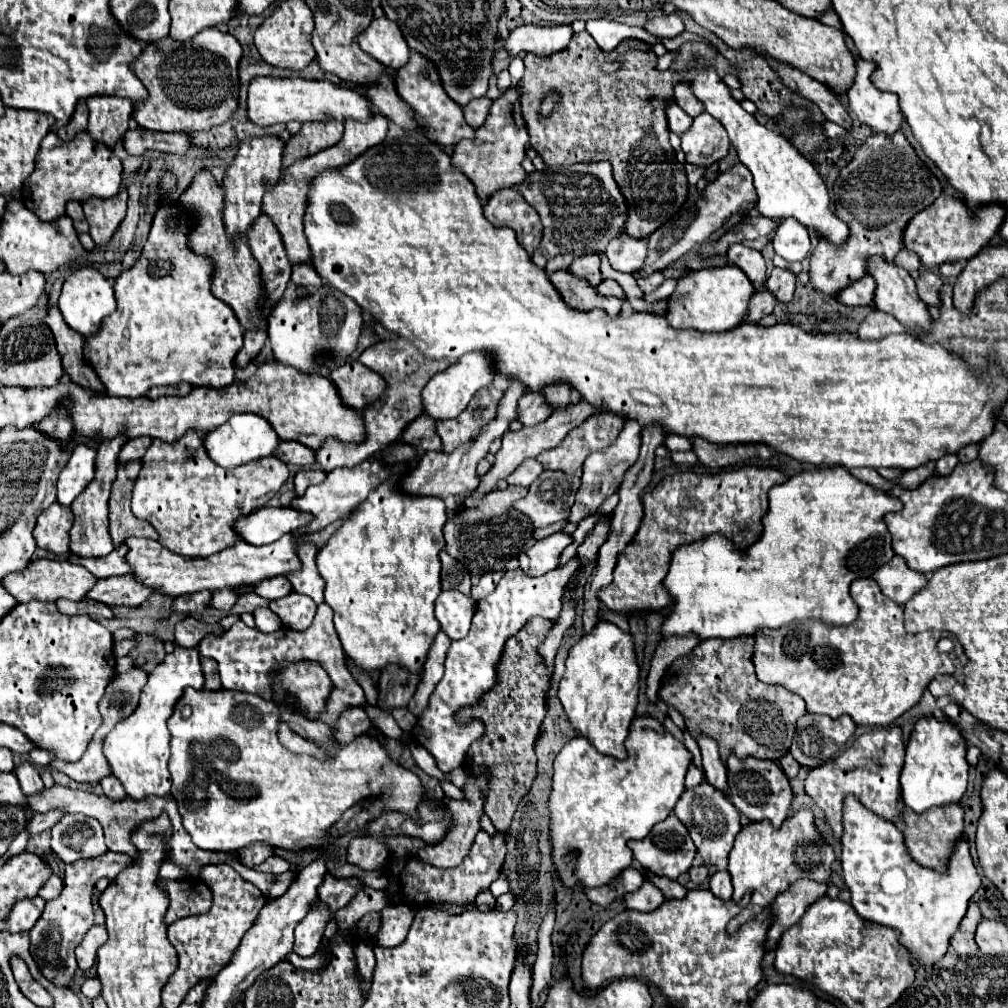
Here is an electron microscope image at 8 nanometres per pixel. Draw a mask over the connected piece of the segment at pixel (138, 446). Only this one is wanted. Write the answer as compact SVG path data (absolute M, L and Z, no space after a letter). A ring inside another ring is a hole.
M138 437L138 439L132 439L128 443L124 443L124 447L120 449L118 453L118 463L128 463L128 461L136 461L136 459L142 459L146 447L150 445L150 437Z

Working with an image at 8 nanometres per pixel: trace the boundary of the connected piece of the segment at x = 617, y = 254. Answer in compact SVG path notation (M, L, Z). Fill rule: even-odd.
M620 235L618 239L612 239L606 247L606 257L610 259L610 265L622 273L640 271L646 261L646 253L646 239L636 239L630 235Z

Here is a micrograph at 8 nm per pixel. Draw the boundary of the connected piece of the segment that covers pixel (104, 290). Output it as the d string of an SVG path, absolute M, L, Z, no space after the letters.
M82 267L64 281L58 307L60 307L60 313L66 321L66 325L72 331L80 333L82 337L92 337L102 329L104 319L116 311L116 299L114 299L112 283L108 279L104 279L96 269Z

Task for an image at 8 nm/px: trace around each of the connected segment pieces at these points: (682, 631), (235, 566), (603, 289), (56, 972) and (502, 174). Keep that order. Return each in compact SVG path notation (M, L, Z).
M828 467L828 469L814 469L814 471L802 471L800 475L794 475L790 477L786 483L780 483L780 485L774 485L770 489L770 507L768 507L768 513L764 516L764 533L760 535L760 539L744 549L744 551L738 551L734 547L734 543L730 539L726 539L724 535L718 535L718 533L712 533L704 539L698 539L694 543L688 543L688 545L680 545L678 551L672 553L672 561L670 561L670 571L668 575L664 577L662 585L664 589L668 591L668 595L672 597L672 607L670 607L670 613L664 617L664 623L662 623L662 639L666 637L672 637L672 635L678 635L678 637L686 637L690 633L694 633L700 641L706 641L706 639L736 639L736 637L742 637L742 635L756 635L758 631L762 629L780 629L782 625L788 625L792 621L806 621L806 619L820 619L822 623L826 625L850 625L856 617L858 617L858 607L856 603L852 601L850 597L850 583L856 579L856 577L872 577L872 573L884 565L884 561L888 563L892 557L894 557L894 551L892 551L892 539L890 539L890 533L886 529L886 523L884 523L884 515L890 513L890 511L900 511L902 509L902 503L894 497L890 497L888 493L884 491L878 491L878 489L872 489L870 485L858 481L856 477L852 477L844 467Z
M338 519L316 533L284 535L282 539L278 539L278 543L270 543L270 545L262 545L262 547L254 547L240 539L238 543L234 543L234 547L228 547L226 551L214 553L210 557L186 557L186 555L172 553L170 549L162 547L158 541L152 541L152 539L128 539L126 545L130 551L126 557L128 557L128 563L134 567L132 573L136 575L138 581L154 587L156 591L172 595L172 597L196 593L196 591L204 591L204 589L208 589L208 591L220 591L224 587L246 589L246 587L258 585L264 579L288 577L290 573L300 571L302 561L298 557L298 547L302 543L310 543L320 551L328 543L328 539L334 535L334 531L338 531L338 527L342 523L344 521Z
M604 279L604 281L598 285L598 291L600 291L602 295L614 295L614 297L618 297L622 303L628 303L628 297L626 297L624 289L622 289L614 279Z
M108 851L106 855L100 855L98 859L78 859L74 863L68 863L64 867L64 889L62 895L54 901L48 901L44 907L42 917L38 923L30 929L30 953L40 967L42 975L52 981L54 985L72 985L74 973L78 969L74 949L84 939L88 929L94 925L94 913L92 913L92 889L94 883L100 877L114 879L120 871L124 871L132 859L122 853Z
M512 85L506 91L502 91L500 97L492 99L486 123L476 129L474 137L462 139L454 145L452 163L460 171L464 171L466 177L476 185L476 193L482 199L488 199L492 191L500 191L514 183L522 183L522 179L526 177L522 161L526 157L526 145L530 137L522 115L520 97L522 97L522 89L518 85Z

